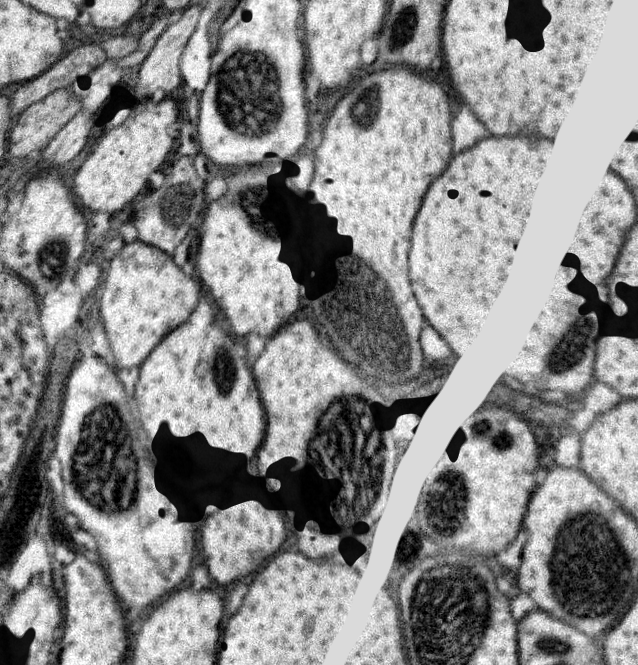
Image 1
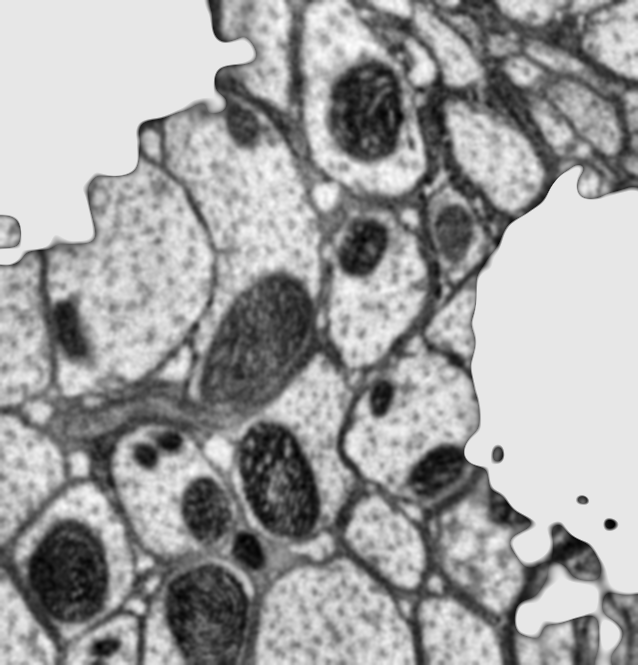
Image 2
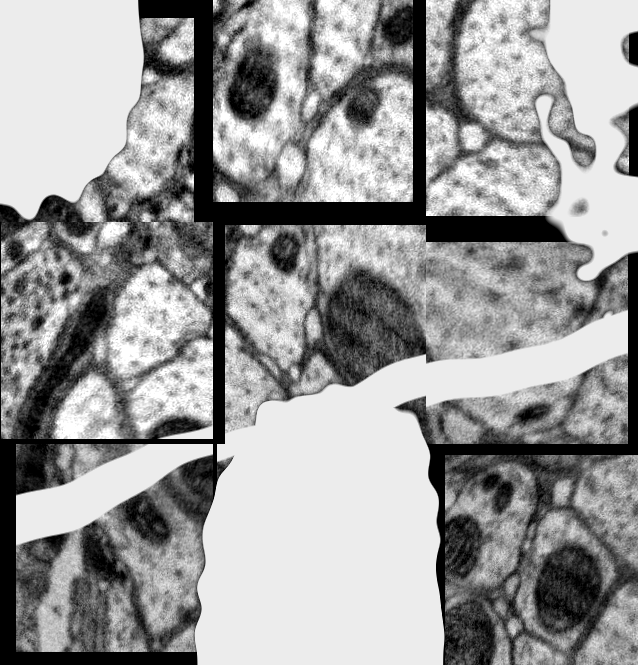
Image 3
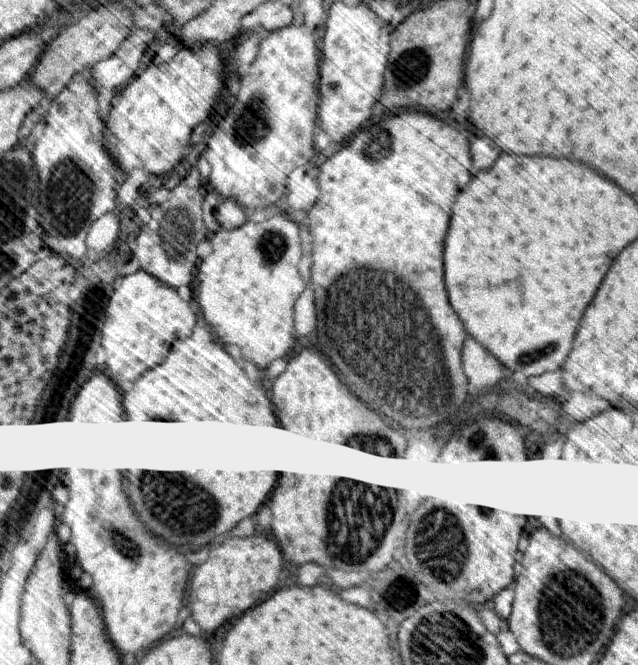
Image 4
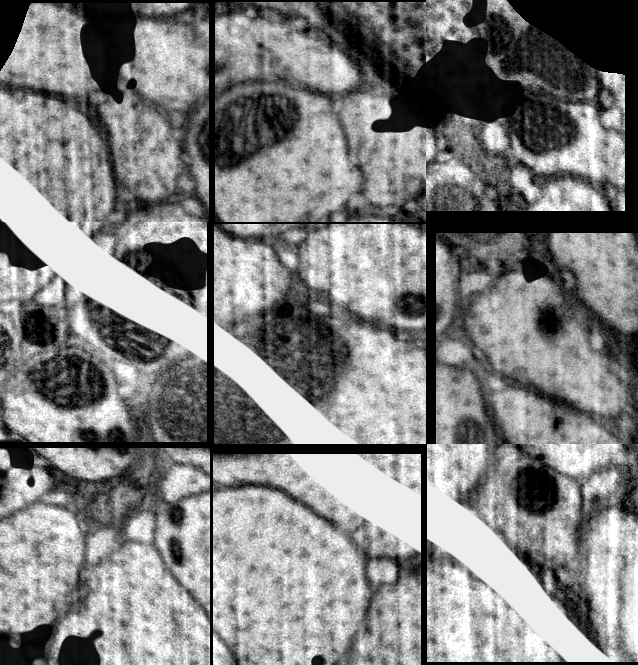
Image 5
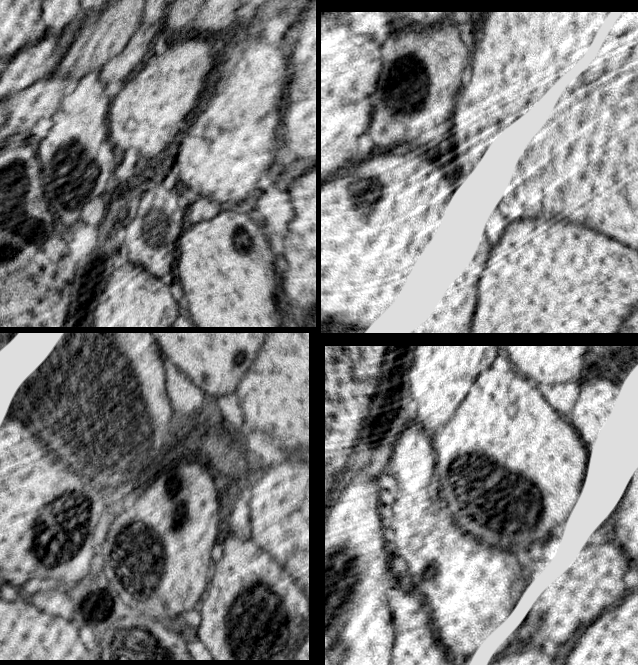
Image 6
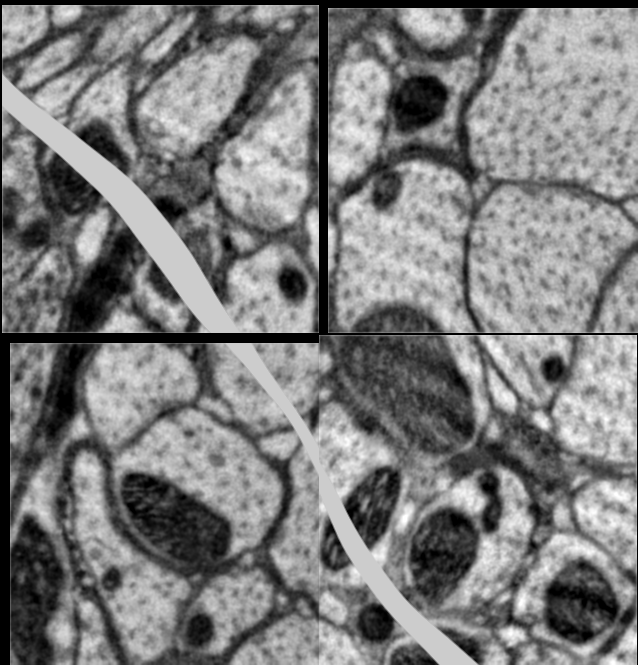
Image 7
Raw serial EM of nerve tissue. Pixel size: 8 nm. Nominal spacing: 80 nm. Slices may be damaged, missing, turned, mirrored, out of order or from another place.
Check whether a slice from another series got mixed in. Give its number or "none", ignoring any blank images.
none

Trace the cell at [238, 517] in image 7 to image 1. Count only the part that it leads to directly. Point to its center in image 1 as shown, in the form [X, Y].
[201, 416]

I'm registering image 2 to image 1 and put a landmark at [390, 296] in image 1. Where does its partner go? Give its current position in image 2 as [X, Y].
[233, 306]

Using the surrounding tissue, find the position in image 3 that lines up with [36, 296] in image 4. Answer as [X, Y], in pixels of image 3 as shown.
[41, 287]

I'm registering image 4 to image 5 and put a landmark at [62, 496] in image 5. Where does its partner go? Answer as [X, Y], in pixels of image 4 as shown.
[546, 526]

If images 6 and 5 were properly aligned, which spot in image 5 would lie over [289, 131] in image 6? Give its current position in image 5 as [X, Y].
[514, 384]

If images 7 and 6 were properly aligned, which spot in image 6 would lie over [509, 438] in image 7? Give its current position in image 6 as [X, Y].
[189, 442]

